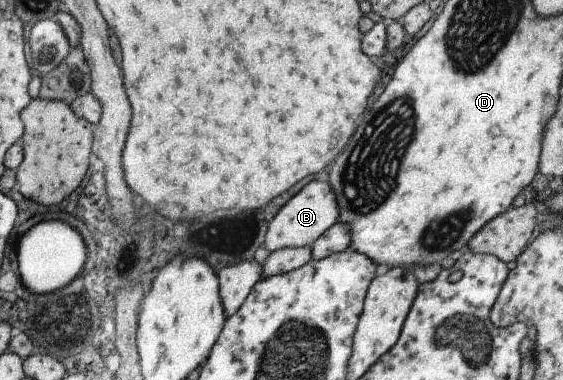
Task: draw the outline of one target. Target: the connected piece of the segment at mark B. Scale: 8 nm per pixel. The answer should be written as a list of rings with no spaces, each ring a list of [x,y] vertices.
[[[325,178],[311,181],[300,192],[296,192],[284,206],[276,212],[276,215],[267,222],[266,234],[262,246],[272,253],[282,248],[308,248],[330,226],[338,221],[338,208],[336,198]]]

